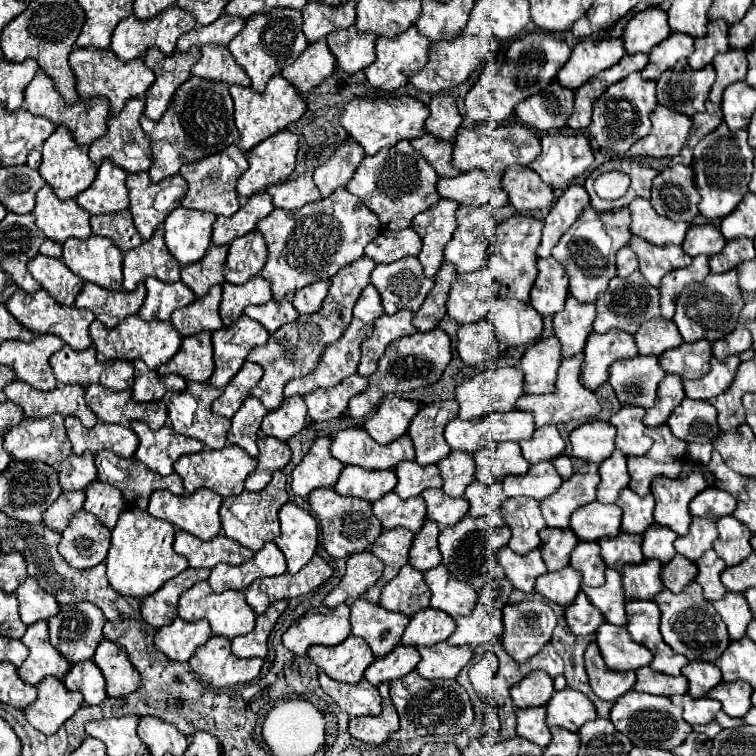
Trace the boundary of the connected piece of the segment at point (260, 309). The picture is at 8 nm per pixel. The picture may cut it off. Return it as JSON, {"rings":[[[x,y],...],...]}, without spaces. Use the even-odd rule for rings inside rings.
{"rings":[[[287,295],[283,301],[269,301],[265,305],[247,307],[245,315],[259,321],[269,333],[275,333],[281,325],[291,323],[299,317],[299,313],[293,307],[293,295]]]}

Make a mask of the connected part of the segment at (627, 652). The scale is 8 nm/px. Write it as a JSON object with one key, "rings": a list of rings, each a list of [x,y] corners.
{"rings":[[[603,623],[597,631],[597,645],[607,669],[611,671],[635,671],[649,665],[653,659],[647,647],[631,641],[627,627]]]}

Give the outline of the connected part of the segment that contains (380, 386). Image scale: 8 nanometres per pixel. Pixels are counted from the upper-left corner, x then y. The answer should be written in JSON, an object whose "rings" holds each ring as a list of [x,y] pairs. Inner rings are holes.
{"rings":[[[433,329],[429,333],[413,333],[413,335],[393,341],[389,345],[389,353],[385,351],[383,357],[379,359],[377,371],[369,377],[369,387],[365,389],[363,395],[359,395],[359,397],[355,397],[355,401],[351,401],[345,415],[361,419],[367,413],[375,411],[375,407],[385,397],[385,393],[405,393],[405,391],[413,391],[417,387],[435,383],[441,377],[441,373],[445,371],[445,367],[449,365],[449,361],[451,361],[451,339],[443,329]]]}

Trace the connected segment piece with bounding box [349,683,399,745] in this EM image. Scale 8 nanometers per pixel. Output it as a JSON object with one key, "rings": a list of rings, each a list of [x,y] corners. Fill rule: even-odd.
{"rings":[[[389,683],[379,685],[381,693],[381,705],[383,711],[377,717],[351,717],[349,721],[349,733],[365,743],[381,745],[389,739],[389,733],[399,729],[399,717],[393,707],[393,701],[389,697]]]}

